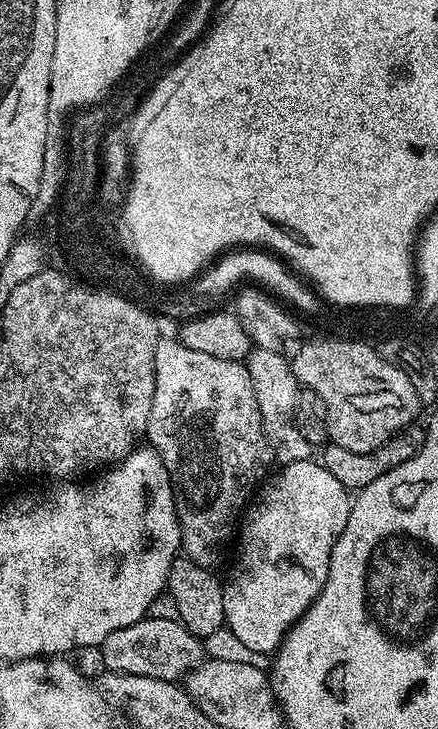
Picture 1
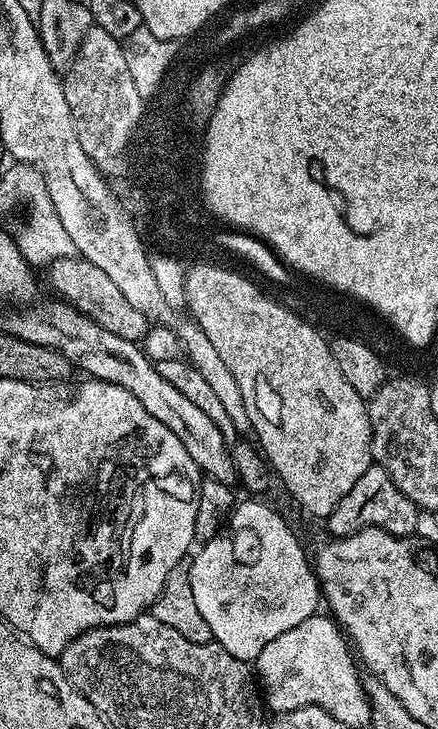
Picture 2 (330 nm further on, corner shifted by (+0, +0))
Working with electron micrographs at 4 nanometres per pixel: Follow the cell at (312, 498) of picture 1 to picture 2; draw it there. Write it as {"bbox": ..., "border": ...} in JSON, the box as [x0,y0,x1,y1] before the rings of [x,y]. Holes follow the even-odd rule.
{"bbox":[188,499,322,662],"border":[[[252,499],[256,500],[237,503],[220,533],[199,545],[200,553],[191,557],[188,570],[194,603],[210,625],[213,641],[245,662],[255,662],[258,654],[262,654],[278,634],[286,634],[286,630],[294,630],[298,622],[306,622],[306,618],[317,615],[319,608],[316,607],[322,604],[320,582],[299,538],[270,505],[260,501],[263,499]]]}

